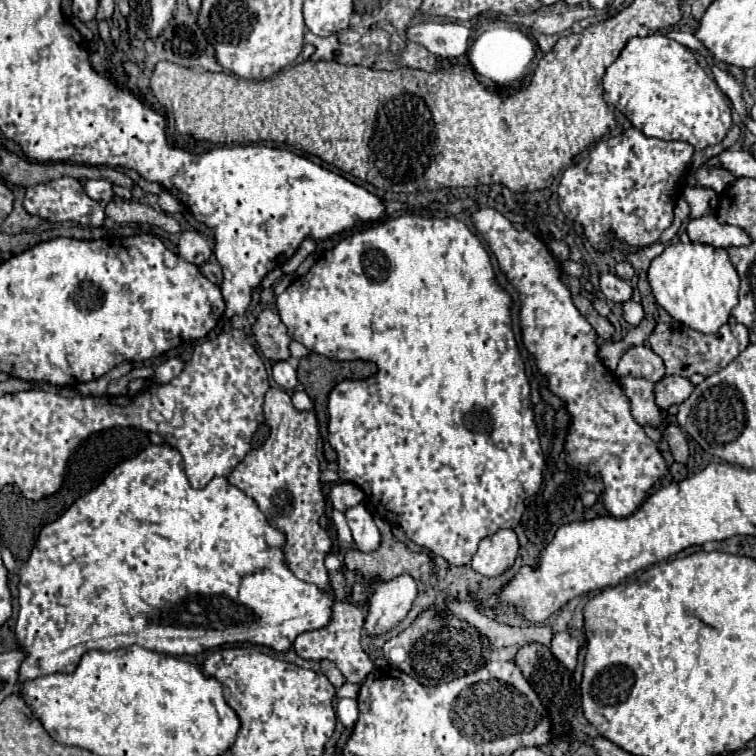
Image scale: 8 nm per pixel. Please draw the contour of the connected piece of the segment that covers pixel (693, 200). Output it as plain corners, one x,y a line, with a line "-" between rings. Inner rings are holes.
684,186
682,190
682,198
690,204
690,216
692,218
700,218
708,212
710,200
716,196
716,192
712,188
706,186

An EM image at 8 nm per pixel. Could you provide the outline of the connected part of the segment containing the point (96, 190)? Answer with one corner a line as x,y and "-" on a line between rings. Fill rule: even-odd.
88,180
84,184
84,190
92,200
102,202
102,204
106,204
114,198
114,190
112,190
112,184
108,180

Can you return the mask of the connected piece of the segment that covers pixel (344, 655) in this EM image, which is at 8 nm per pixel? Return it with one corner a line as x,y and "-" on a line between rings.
334,602
330,624
326,624
326,628
322,628
322,630
302,632
294,640
294,652
304,660
324,660
324,658
328,658
336,664
336,668
344,674
344,678
348,682
362,684
362,680
374,670
372,658
360,646
360,632
362,632
364,616
366,616
364,610
360,610
358,606
352,606
348,602

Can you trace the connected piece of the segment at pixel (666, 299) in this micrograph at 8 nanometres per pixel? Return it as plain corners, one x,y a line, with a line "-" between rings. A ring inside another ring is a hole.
678,242
666,246
664,252
652,260
648,282
658,306
662,306
680,324
702,334
714,334
728,322
732,308
738,304
740,280
728,260
728,252
708,244

